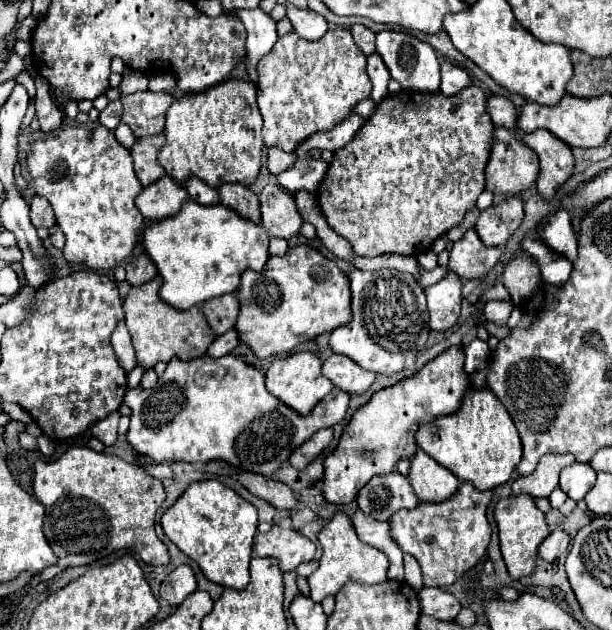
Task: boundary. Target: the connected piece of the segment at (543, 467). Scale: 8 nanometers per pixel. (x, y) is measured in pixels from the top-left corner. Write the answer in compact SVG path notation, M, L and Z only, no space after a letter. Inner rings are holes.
M569 453L545 455L541 457L537 469L531 475L519 477L513 481L513 495L531 495L531 497L549 497L551 491L559 485L559 473L563 467L575 463L575 457Z

